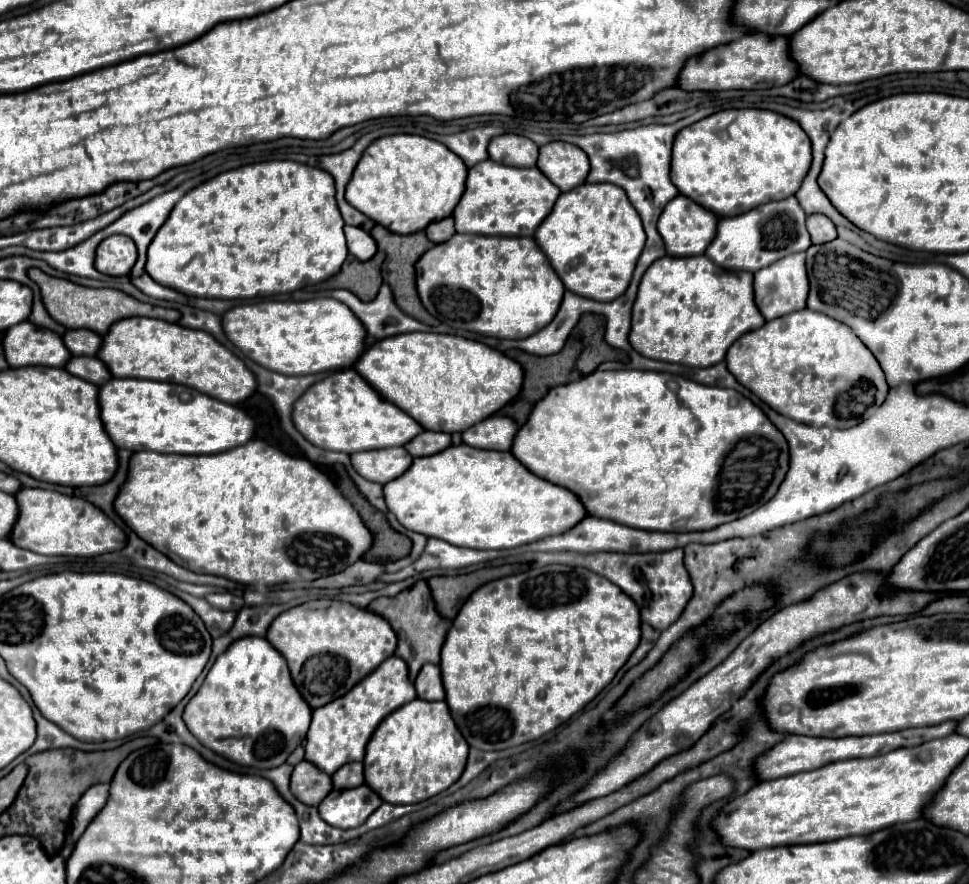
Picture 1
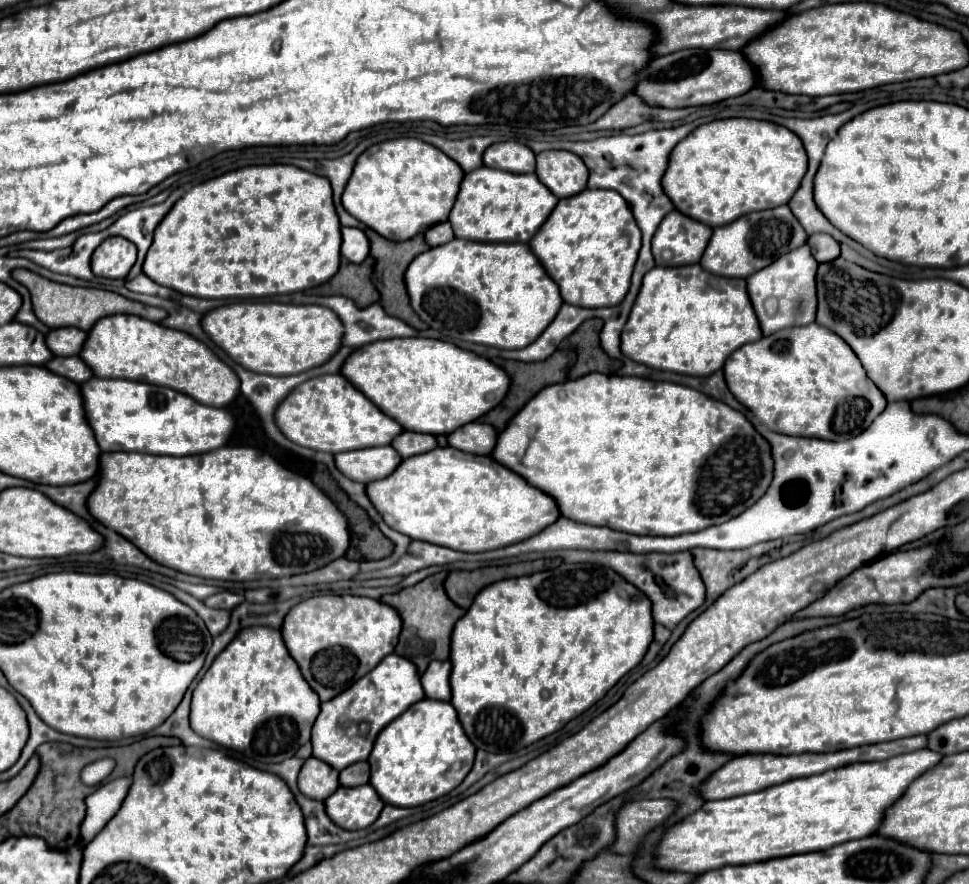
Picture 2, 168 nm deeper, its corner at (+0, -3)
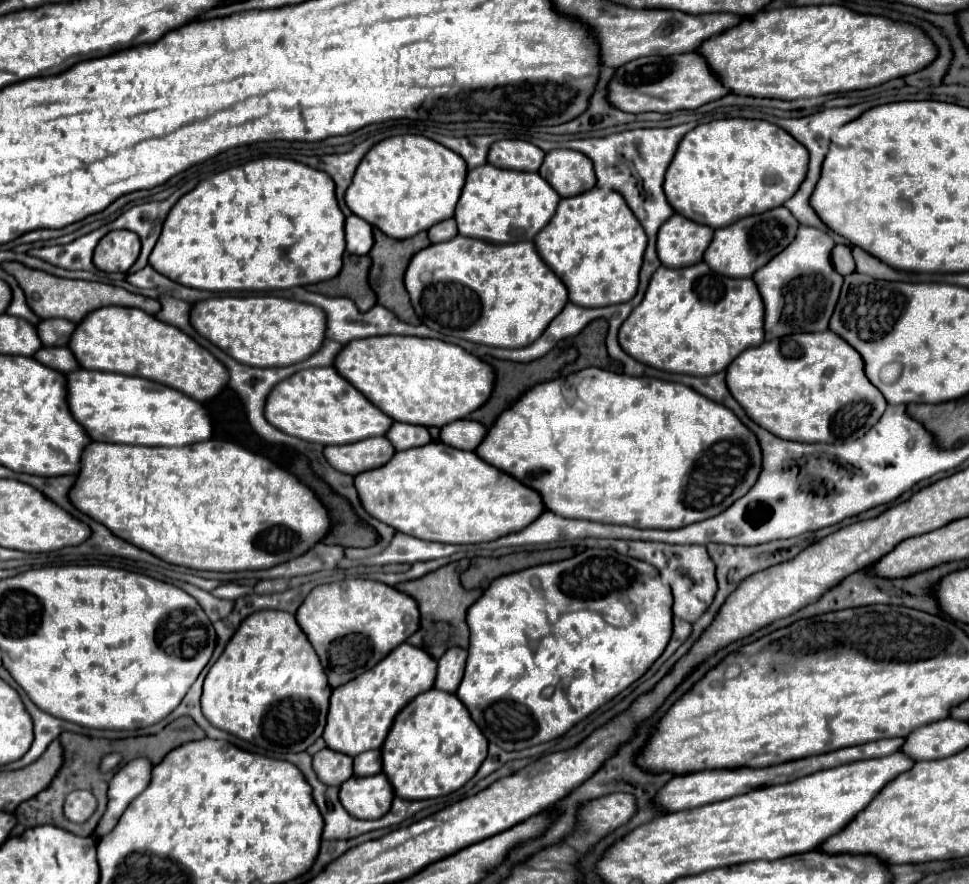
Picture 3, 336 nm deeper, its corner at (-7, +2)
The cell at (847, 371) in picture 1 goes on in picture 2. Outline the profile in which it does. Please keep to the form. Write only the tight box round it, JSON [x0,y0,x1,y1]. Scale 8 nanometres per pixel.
[724,322,886,440]

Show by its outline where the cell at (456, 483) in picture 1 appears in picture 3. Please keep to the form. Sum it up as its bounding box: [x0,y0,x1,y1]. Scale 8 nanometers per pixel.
[353,441,545,543]

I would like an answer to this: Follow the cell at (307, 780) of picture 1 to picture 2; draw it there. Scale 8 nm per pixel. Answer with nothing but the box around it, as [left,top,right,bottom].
[298,758,338,800]

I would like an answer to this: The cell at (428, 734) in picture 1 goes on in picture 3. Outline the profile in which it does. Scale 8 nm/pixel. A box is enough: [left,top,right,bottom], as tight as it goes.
[381,689,487,799]

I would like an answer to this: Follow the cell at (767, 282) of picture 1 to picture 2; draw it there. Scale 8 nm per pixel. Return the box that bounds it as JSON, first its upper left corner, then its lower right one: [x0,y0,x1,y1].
[746,246,818,336]

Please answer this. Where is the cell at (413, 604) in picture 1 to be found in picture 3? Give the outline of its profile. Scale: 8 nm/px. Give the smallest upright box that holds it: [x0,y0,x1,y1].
[395,559,483,659]

